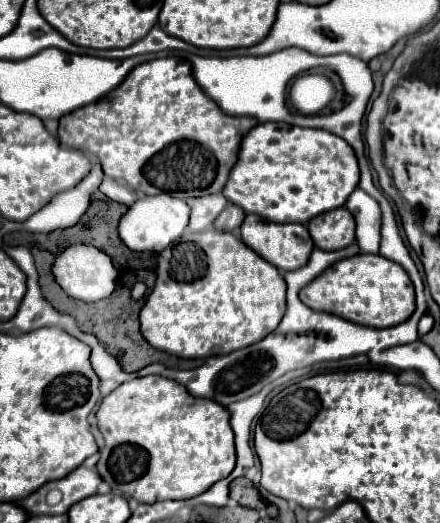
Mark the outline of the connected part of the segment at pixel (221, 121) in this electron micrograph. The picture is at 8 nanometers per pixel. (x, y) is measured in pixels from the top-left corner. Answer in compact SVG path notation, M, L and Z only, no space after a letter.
M164 57L136 65L136 69L132 69L132 73L128 73L128 77L116 89L112 89L112 93L92 105L64 115L60 119L58 139L66 147L96 155L100 159L102 171L108 177L116 181L124 179L134 191L142 191L146 195L170 193L172 197L186 201L190 197L222 193L230 169L236 163L240 141L256 123L258 121L254 117L226 115L198 87L192 77L192 67L186 59Z

